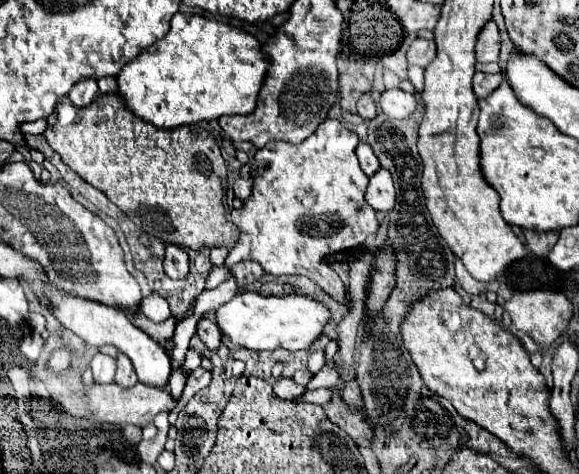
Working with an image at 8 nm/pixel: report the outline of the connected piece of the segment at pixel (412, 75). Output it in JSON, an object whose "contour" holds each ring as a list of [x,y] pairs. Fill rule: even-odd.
{"contour":[[[410,65],[410,67],[408,67],[408,79],[412,81],[412,85],[416,87],[418,93],[424,91],[424,69],[422,69],[422,67]]]}

